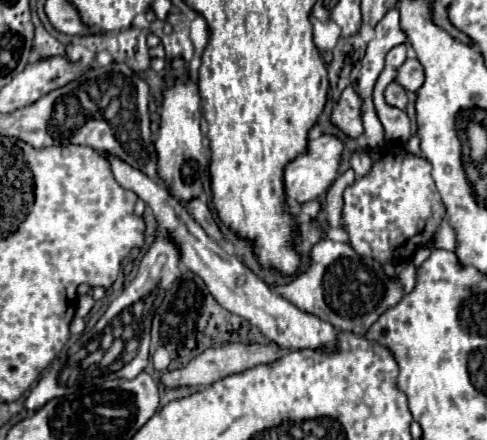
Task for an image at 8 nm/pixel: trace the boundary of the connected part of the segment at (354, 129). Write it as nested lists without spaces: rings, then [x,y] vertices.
[[[348,86],[342,92],[342,96],[340,96],[330,120],[346,136],[360,138],[364,134],[364,126],[362,126],[362,98],[356,92],[356,86]]]

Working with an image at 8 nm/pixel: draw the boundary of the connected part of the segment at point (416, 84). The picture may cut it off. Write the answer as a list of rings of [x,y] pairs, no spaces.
[[[406,58],[406,62],[396,72],[396,82],[400,82],[406,90],[416,92],[424,82],[424,70],[416,58]]]

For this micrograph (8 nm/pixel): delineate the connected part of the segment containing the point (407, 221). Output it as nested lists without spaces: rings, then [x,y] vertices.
[[[392,148],[388,154],[380,160],[374,162],[372,172],[364,178],[356,178],[352,186],[346,188],[344,192],[344,228],[350,234],[350,244],[360,256],[370,256],[378,262],[388,262],[390,256],[402,258],[402,256],[412,256],[416,248],[420,246],[432,246],[434,242],[434,232],[444,218],[446,208],[440,200],[440,194],[432,182],[430,176],[430,164],[426,158],[416,158],[402,148]]]

